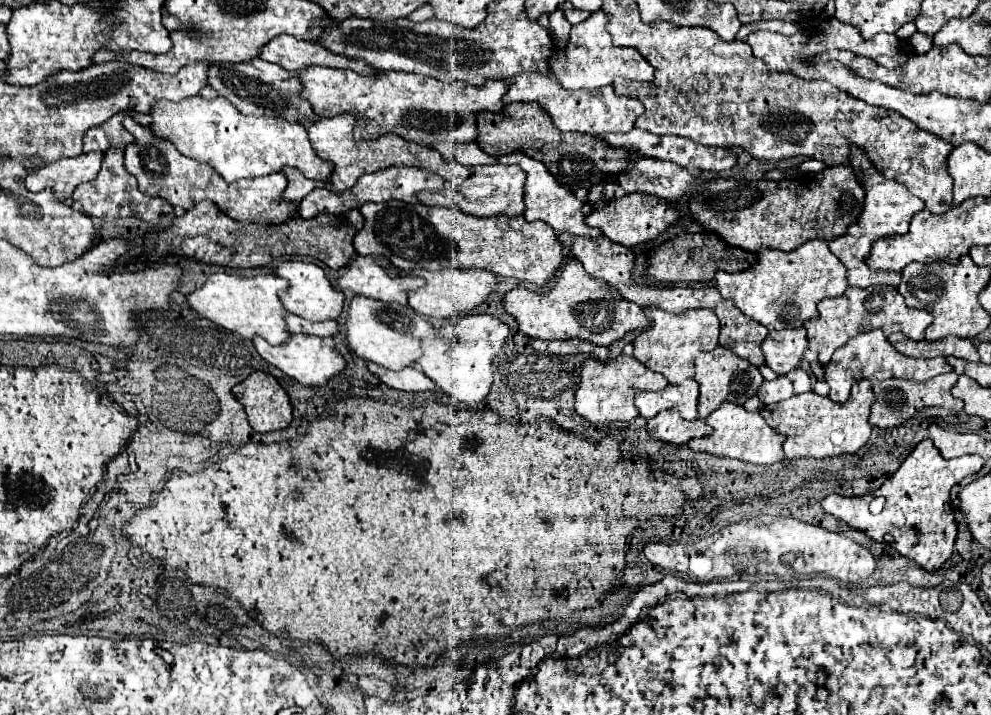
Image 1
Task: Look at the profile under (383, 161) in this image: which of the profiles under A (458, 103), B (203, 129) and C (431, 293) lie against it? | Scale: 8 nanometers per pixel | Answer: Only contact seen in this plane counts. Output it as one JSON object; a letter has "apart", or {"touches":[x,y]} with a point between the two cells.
{"A":{"touches":[378,136]},"B":{"touches":[319,157]},"C":"apart"}

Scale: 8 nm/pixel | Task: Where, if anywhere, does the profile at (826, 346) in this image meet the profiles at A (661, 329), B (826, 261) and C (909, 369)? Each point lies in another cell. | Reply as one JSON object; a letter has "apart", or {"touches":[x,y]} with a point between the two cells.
{"A":"apart","B":{"touches":[823,299]},"C":{"touches":[855,336]}}

